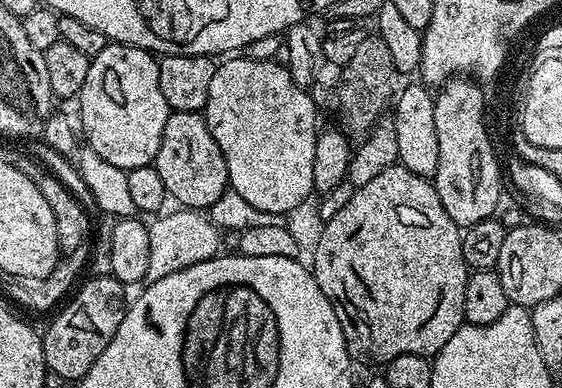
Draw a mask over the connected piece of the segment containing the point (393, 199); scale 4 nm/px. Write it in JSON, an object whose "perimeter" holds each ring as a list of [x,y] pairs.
{"perimeter":[[[399,163],[386,167],[382,175],[370,179],[370,183],[356,188],[350,203],[334,215],[334,219],[323,222],[324,230],[316,241],[316,250],[312,253],[310,268],[318,287],[322,287],[322,295],[330,299],[330,307],[334,307],[334,315],[338,315],[338,323],[342,327],[342,335],[346,339],[348,355],[353,362],[364,365],[377,365],[383,367],[389,361],[398,359],[398,355],[418,355],[419,357],[433,358],[442,347],[446,347],[450,335],[458,331],[465,324],[464,304],[466,303],[466,283],[468,282],[469,267],[462,255],[462,229],[446,215],[446,207],[442,207],[442,199],[438,199],[438,191],[435,184],[429,178],[422,175],[414,175],[406,166]]]}

